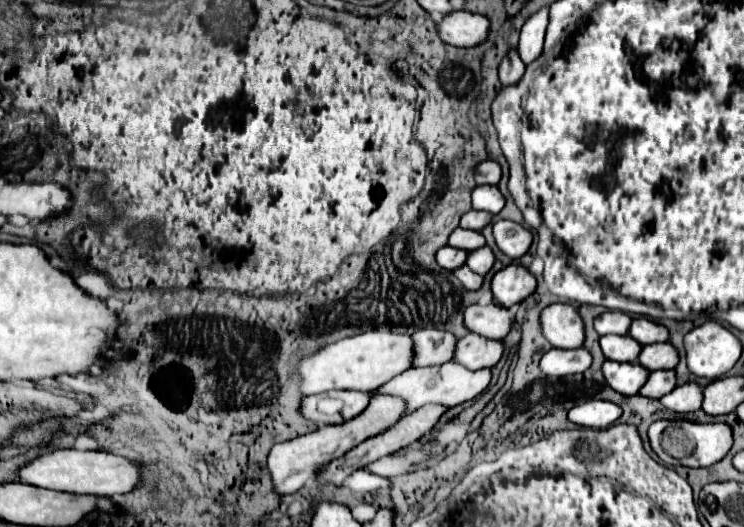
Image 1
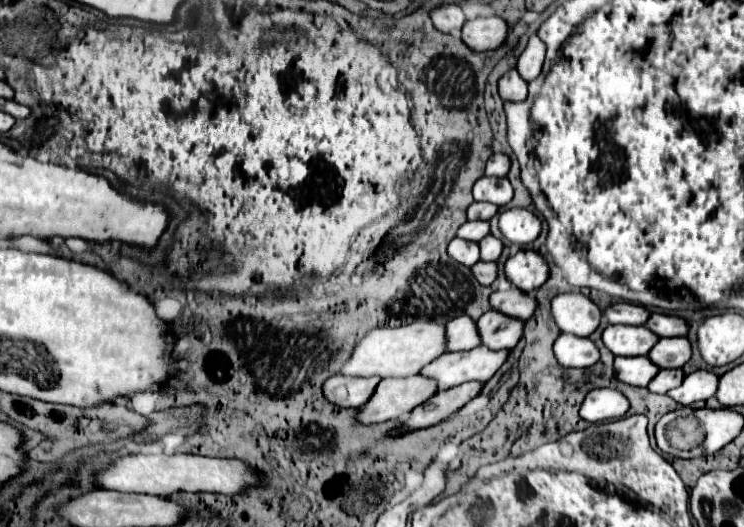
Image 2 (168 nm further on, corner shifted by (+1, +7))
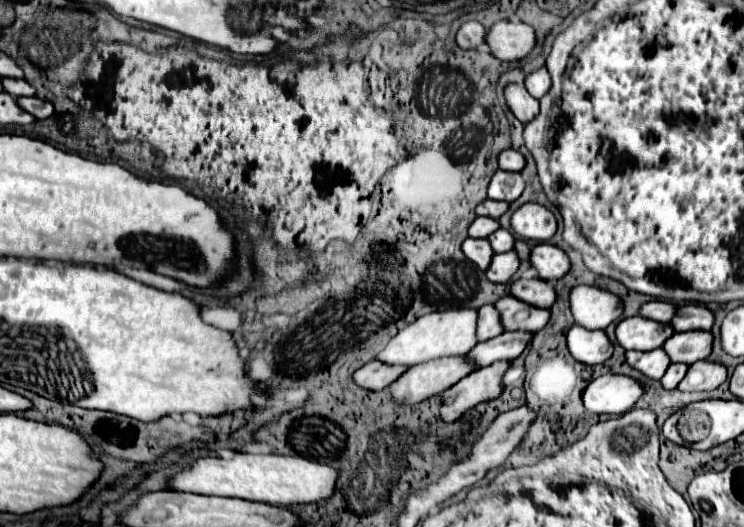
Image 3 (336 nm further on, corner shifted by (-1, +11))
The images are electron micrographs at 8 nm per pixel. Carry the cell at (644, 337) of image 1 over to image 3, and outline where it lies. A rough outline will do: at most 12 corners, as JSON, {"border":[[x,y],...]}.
{"border":[[683,305],[675,331],[709,331],[715,315],[703,305]]}

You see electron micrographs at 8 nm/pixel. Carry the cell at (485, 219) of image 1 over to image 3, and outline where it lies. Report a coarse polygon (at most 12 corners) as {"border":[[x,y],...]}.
{"border":[[487,199],[477,205],[477,215],[499,219],[507,201]]}

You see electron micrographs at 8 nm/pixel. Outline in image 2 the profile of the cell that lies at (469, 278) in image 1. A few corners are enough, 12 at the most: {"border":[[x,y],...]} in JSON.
{"border":[[483,263],[471,267],[481,285],[491,285],[497,277],[495,263]]}

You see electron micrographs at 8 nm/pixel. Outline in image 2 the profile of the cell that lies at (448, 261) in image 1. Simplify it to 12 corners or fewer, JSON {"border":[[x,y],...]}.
{"border":[[453,239],[447,247],[449,257],[461,265],[479,261],[479,245]]}

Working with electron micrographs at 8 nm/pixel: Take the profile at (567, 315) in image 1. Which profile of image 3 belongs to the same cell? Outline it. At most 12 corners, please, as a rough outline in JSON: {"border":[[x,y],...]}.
{"border":[[593,285],[571,291],[571,311],[587,329],[607,329],[621,299]]}

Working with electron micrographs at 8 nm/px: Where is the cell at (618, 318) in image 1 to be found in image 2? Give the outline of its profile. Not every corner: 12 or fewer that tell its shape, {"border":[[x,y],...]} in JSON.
{"border":[[615,303],[603,311],[609,325],[643,325],[645,307]]}

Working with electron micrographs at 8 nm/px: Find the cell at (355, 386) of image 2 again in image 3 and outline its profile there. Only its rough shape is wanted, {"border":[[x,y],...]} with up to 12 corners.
{"border":[[371,361],[355,371],[365,389],[385,389],[409,367]]}

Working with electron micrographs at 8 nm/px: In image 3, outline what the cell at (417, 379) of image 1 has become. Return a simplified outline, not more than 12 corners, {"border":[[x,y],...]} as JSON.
{"border":[[507,331],[471,349],[469,359],[487,367],[513,361],[533,333]]}

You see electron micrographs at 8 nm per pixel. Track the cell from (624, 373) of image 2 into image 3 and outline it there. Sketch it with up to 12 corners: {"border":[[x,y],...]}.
{"border":[[663,349],[627,351],[631,367],[661,379],[671,363]]}

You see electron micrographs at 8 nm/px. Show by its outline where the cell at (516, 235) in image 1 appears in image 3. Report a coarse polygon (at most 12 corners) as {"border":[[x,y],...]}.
{"border":[[539,203],[521,205],[511,225],[519,237],[549,241],[555,215]]}

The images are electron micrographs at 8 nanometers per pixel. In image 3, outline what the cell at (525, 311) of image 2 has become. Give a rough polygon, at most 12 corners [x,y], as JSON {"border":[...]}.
{"border":[[519,279],[511,295],[543,309],[557,299],[543,279]]}

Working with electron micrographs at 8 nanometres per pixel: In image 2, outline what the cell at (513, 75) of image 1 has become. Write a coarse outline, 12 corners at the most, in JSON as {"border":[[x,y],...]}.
{"border":[[509,69],[499,79],[503,101],[523,101],[527,81],[517,69]]}

